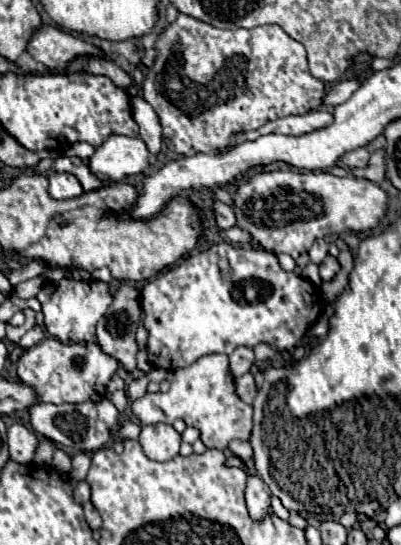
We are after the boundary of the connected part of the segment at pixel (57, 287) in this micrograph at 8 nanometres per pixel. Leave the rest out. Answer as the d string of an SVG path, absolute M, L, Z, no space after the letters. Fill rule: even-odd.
M61 279L45 283L45 287L37 295L43 315L45 315L45 329L51 337L59 339L61 343L91 343L95 341L95 325L105 315L107 307L113 301L113 295L109 291L109 285L103 281L75 281L75 279Z

